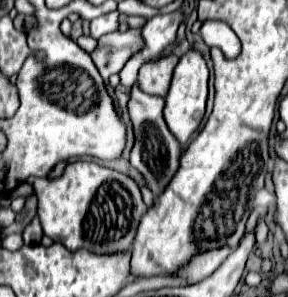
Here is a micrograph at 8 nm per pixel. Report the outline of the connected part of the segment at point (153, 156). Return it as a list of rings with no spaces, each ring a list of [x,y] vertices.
[[[134,85],[132,93],[130,93],[128,109],[130,109],[134,135],[136,135],[136,143],[130,153],[130,163],[134,169],[138,169],[142,173],[142,177],[144,177],[146,185],[152,189],[154,197],[158,197],[164,193],[164,189],[176,175],[176,169],[180,167],[180,141],[176,141],[176,137],[172,135],[172,131],[168,129],[168,125],[164,121],[164,97],[148,95]]]

